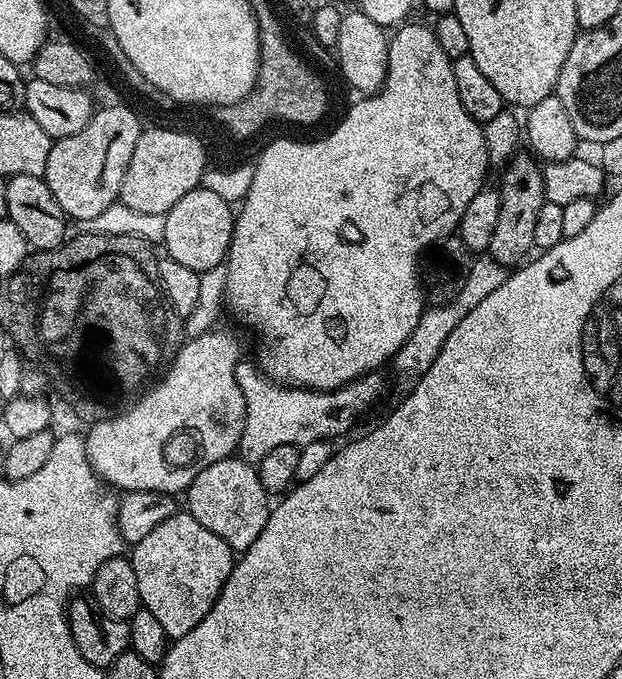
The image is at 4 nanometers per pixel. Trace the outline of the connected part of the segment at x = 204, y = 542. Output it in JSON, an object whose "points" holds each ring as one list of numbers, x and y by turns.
{"points":[[178,510,166,518,166,522,154,526,154,530,150,530,142,542,131,545,130,552,134,578,138,578,140,603,146,610,150,610,150,614,154,614,154,618,158,618,162,630,166,630,170,638,190,634,190,630,194,630,194,626,198,626,198,622,210,614,222,586,226,586,226,578,230,578,234,563,232,547,222,542,218,534,210,534,210,530,206,530,206,526,202,526,202,522,195,520,186,510]]}

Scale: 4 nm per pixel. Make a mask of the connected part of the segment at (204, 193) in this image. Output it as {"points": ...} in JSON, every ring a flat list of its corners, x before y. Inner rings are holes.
{"points":[[203,186,190,190,183,198,178,198,169,212,164,213,165,236,162,241,163,251,174,262,187,266,195,272,214,270,214,266,225,263,228,259,228,247,232,245,232,231,236,225,234,208,223,200,221,195]]}

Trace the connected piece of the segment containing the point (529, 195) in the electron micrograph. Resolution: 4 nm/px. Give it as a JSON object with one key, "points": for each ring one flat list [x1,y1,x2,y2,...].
{"points":[[520,150,503,165,502,171,504,177,501,178,500,184,498,183,500,193,498,226,494,226,494,238,490,238,487,255,498,264,516,266,529,255,527,252,533,251,534,248,534,226,538,219,538,210,542,210,546,202,544,170,541,161,535,155]]}

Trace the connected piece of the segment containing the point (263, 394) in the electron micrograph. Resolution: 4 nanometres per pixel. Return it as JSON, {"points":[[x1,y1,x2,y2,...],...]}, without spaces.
{"points":[[241,367,238,372,244,395,244,433,240,439,239,455,249,462,260,460,274,446,303,446,315,440,331,441,332,436,347,437,356,419,372,408,384,392,384,380,379,371,352,380,333,392,318,392,315,388,290,388,268,379,257,367]]}

